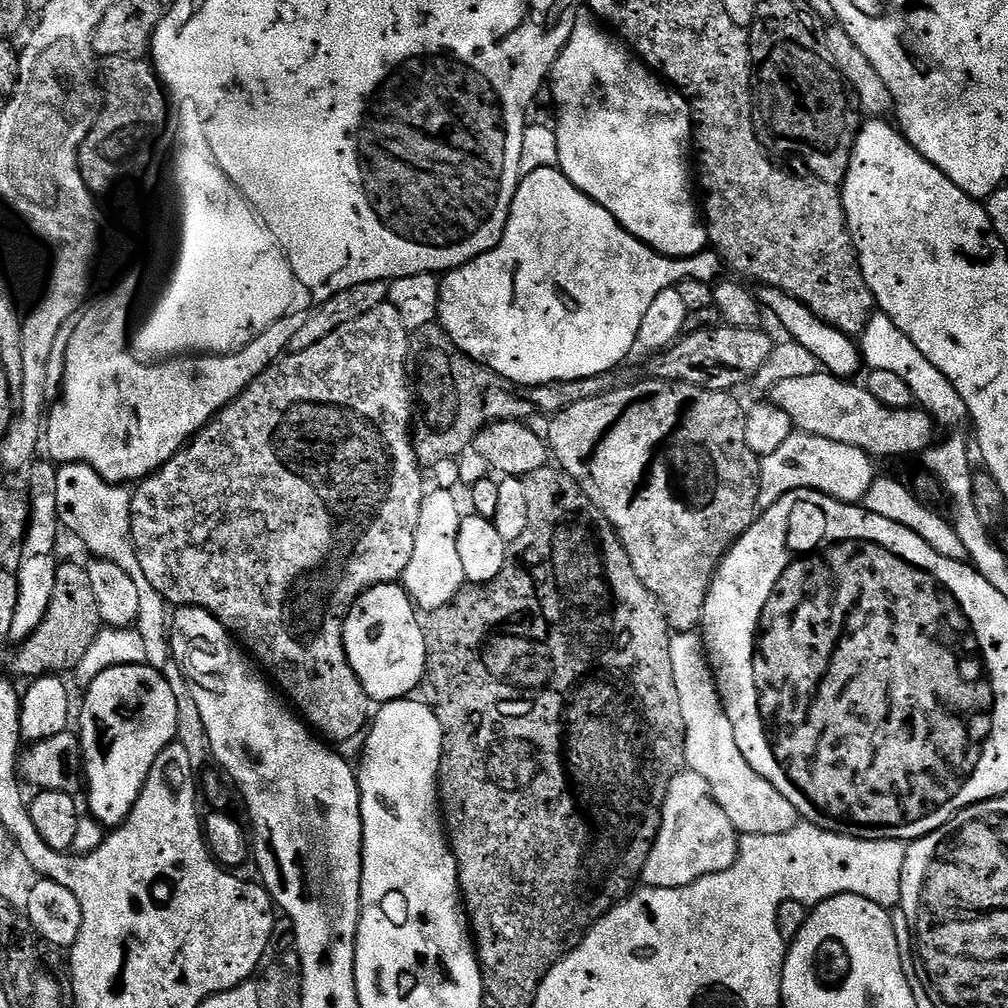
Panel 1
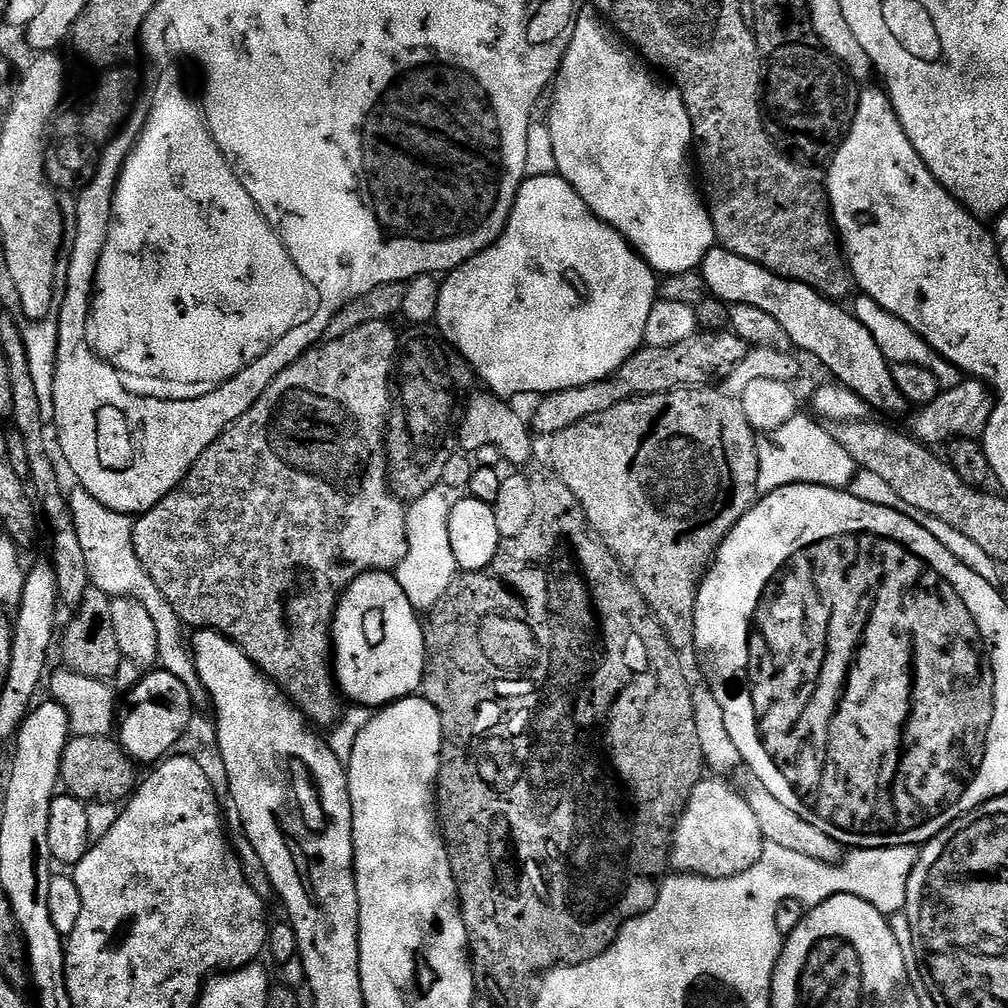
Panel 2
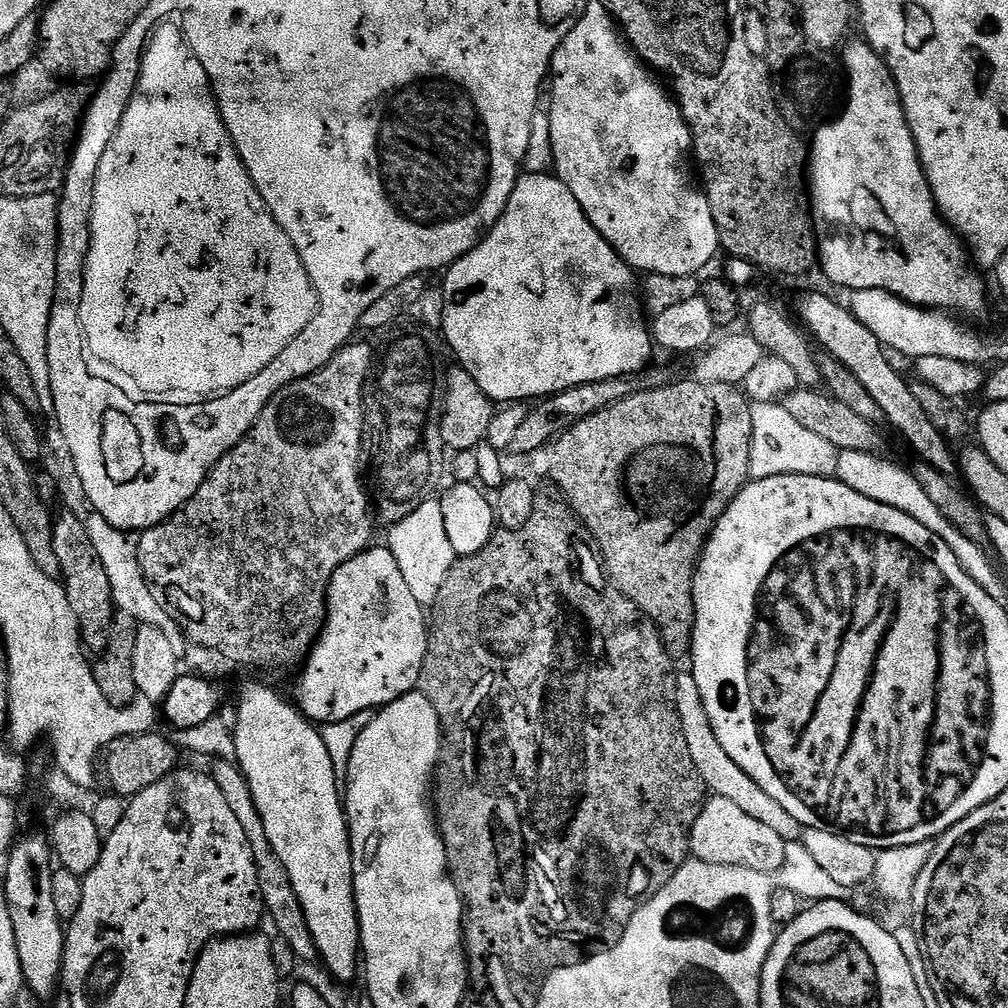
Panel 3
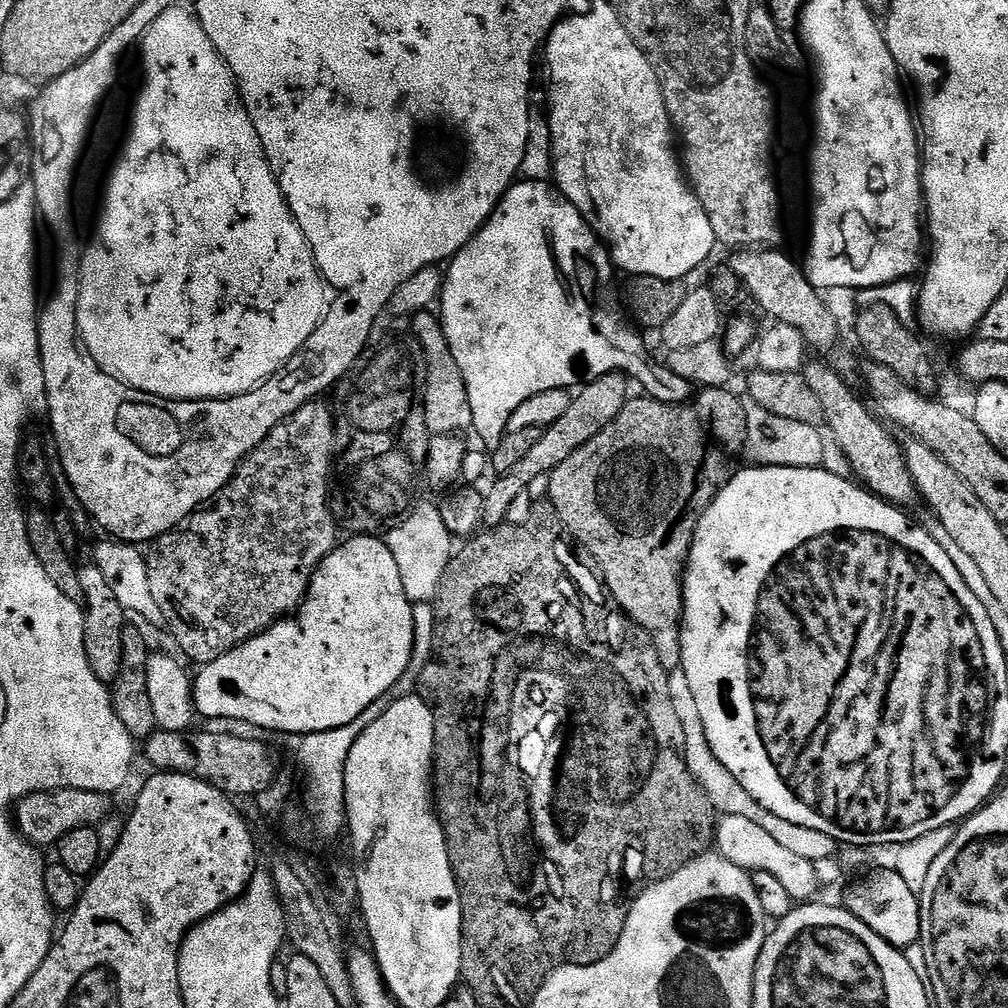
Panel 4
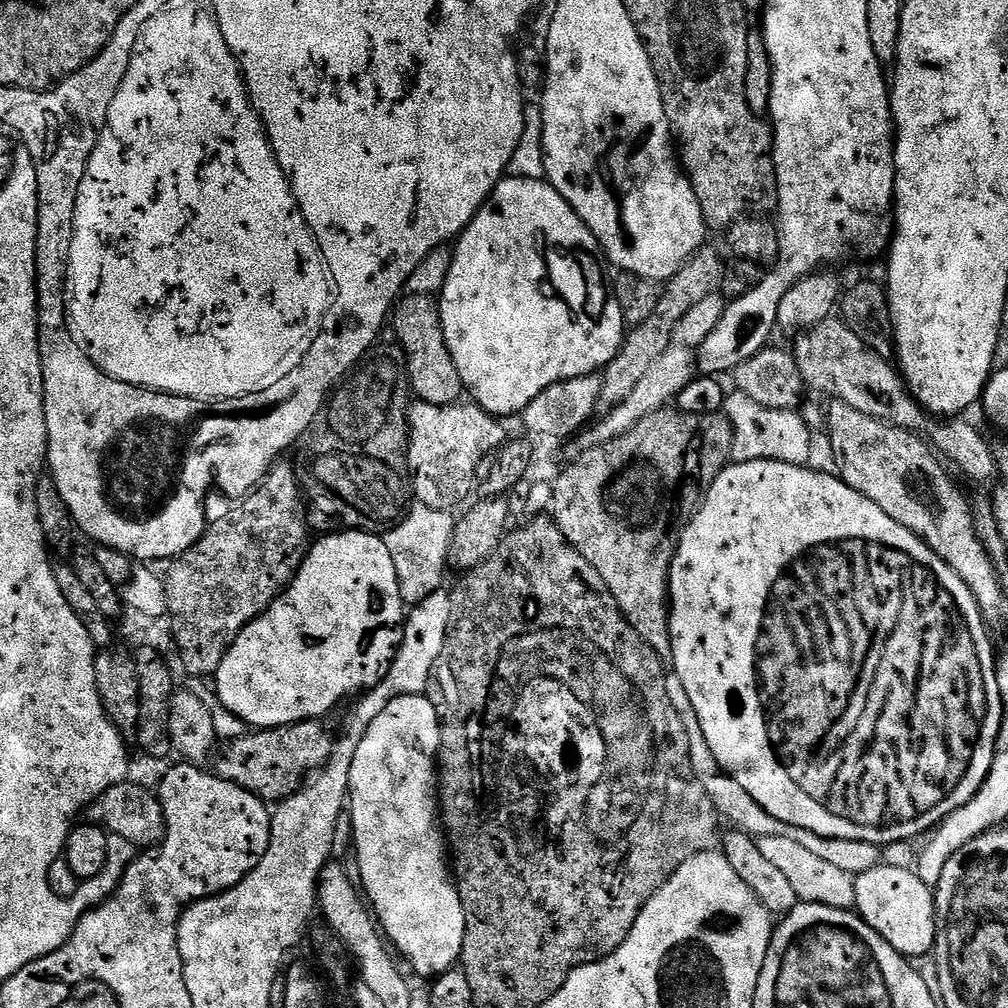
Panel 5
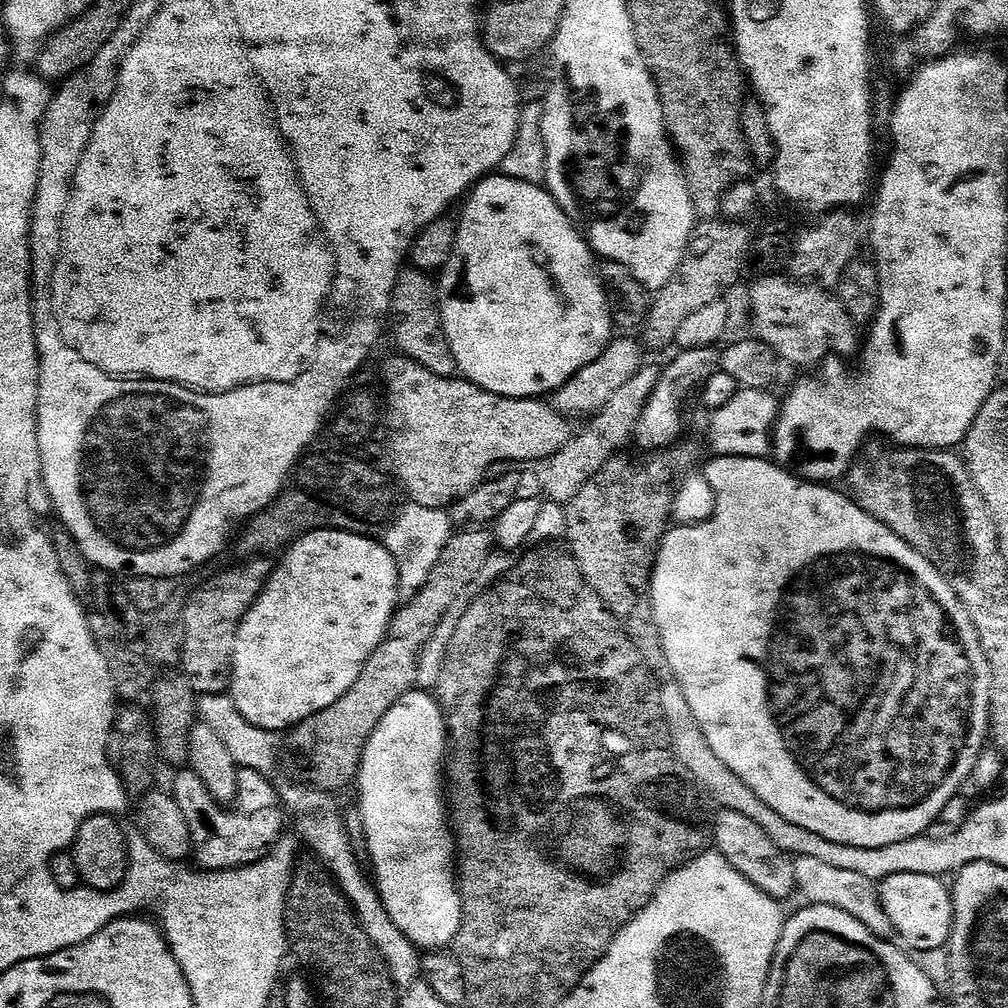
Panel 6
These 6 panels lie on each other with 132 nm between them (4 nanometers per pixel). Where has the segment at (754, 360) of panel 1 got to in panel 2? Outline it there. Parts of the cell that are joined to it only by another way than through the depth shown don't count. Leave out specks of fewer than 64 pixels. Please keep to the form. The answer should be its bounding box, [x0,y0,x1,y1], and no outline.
[530,331,749,437]

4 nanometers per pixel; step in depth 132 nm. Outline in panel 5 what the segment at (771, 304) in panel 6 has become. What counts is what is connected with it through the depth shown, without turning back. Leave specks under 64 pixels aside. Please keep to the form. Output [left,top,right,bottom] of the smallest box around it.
[794,318,997,481]

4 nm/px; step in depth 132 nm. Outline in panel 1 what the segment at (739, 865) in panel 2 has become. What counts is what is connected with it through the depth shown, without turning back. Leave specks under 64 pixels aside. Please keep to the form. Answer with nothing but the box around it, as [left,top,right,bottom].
[642,770,740,888]

